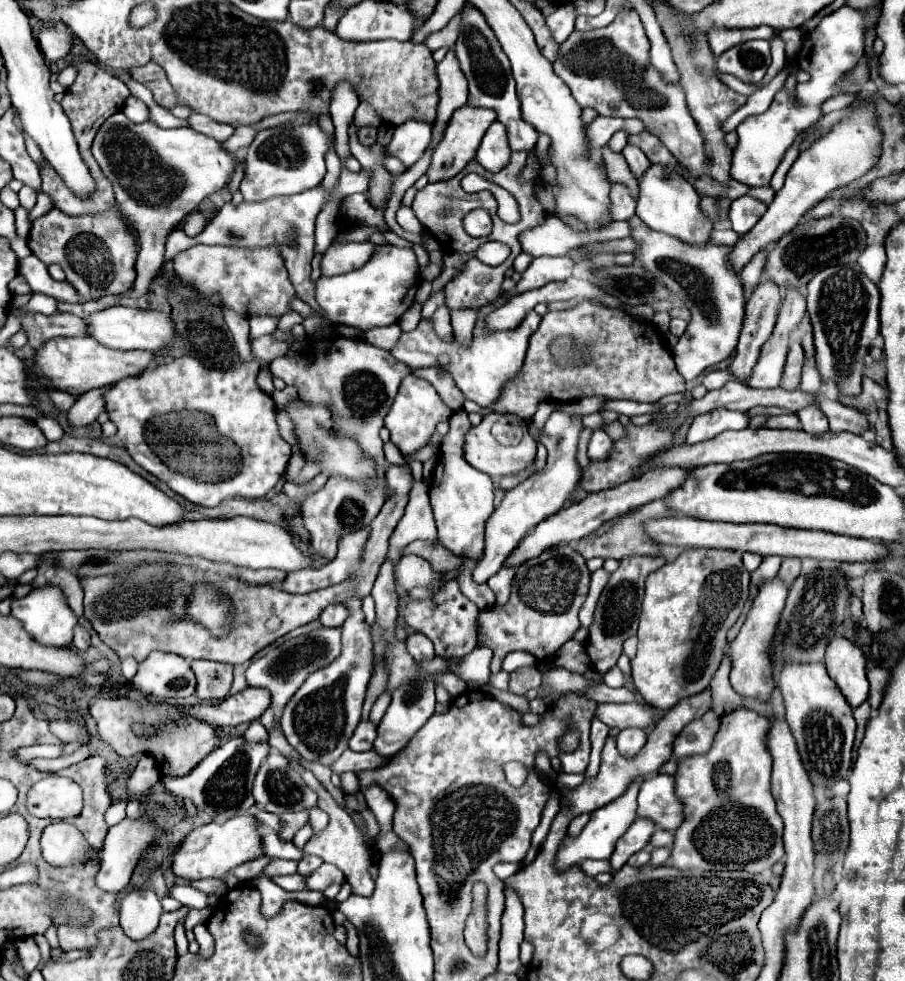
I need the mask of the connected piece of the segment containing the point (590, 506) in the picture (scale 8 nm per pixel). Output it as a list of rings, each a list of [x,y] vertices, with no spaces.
[[[660,466],[654,470],[644,472],[640,478],[634,478],[626,484],[602,490],[602,492],[594,492],[588,494],[582,502],[572,504],[568,508],[562,508],[558,514],[546,518],[544,522],[540,522],[532,532],[528,532],[524,536],[524,540],[516,546],[516,550],[512,550],[512,554],[504,560],[504,566],[520,566],[522,562],[536,558],[542,554],[542,550],[548,550],[548,546],[556,546],[560,542],[574,542],[580,540],[588,534],[592,534],[600,524],[614,520],[638,506],[644,506],[648,502],[660,500],[664,498],[664,494],[668,494],[668,490],[674,490],[676,486],[680,486],[680,482],[684,482],[684,478],[688,478],[688,470],[690,468],[680,468],[680,466]]]

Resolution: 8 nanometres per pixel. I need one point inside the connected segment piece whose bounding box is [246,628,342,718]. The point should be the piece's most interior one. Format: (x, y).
(282, 671)

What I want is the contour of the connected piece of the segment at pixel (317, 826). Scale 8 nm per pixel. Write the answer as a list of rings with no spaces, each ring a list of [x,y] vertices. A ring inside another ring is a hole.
[[[314,808],[314,810],[310,812],[310,824],[312,824],[312,828],[314,828],[314,834],[322,832],[322,830],[326,828],[326,824],[328,824],[328,814],[322,812],[320,808]]]

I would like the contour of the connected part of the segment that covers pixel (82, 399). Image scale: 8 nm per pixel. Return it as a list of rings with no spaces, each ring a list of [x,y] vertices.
[[[98,388],[98,390],[90,390],[90,392],[78,396],[76,404],[66,412],[68,424],[74,428],[92,424],[98,418],[98,414],[104,410],[104,392],[106,390],[108,388]]]

